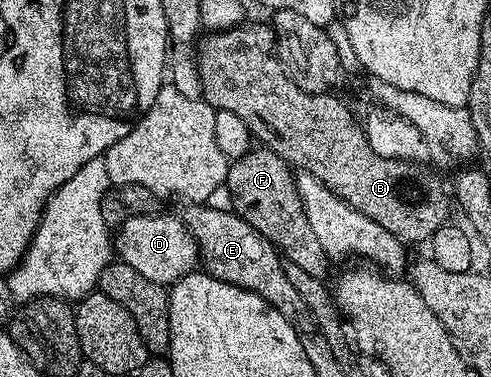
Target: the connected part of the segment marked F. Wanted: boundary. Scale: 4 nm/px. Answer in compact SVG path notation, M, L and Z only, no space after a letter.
M257 146L234 159L230 163L223 188L224 191L229 191L229 196L233 199L232 211L255 226L259 234L273 241L286 261L301 266L309 275L320 278L325 276L324 272L331 264L330 257L319 246L315 230L311 230L311 222L307 220L303 202L299 198L294 169L278 152Z

